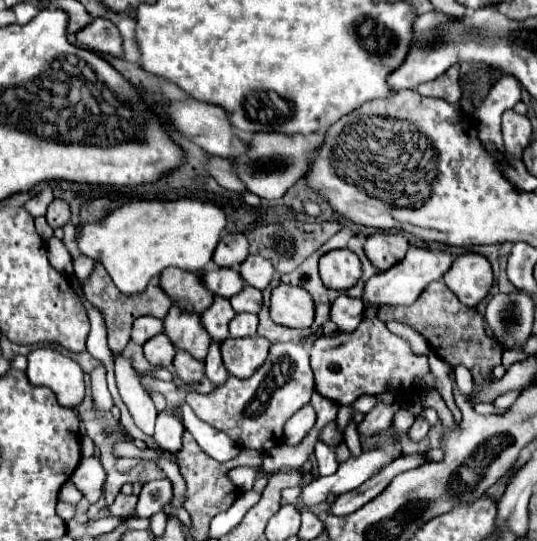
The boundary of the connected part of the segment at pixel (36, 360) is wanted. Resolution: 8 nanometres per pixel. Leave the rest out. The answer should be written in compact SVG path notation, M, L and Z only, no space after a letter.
M41 347L29 353L27 379L31 385L49 387L57 403L63 407L77 407L83 401L85 385L81 367L51 347Z

